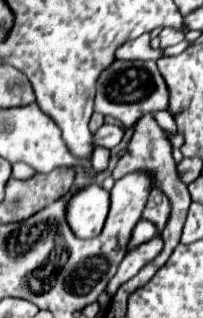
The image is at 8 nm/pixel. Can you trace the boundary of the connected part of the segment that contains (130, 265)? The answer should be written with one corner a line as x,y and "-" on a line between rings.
155,236
153,240
143,242
143,244
135,246
131,252
127,252
127,256
123,258
121,268
117,270
119,274
113,278
113,282
109,282
107,292
113,296
115,290
117,290
117,286
121,286
121,284
127,282
129,278
133,278
133,276
135,276
147,262
151,262
161,250
163,250
163,238
161,238
161,236

